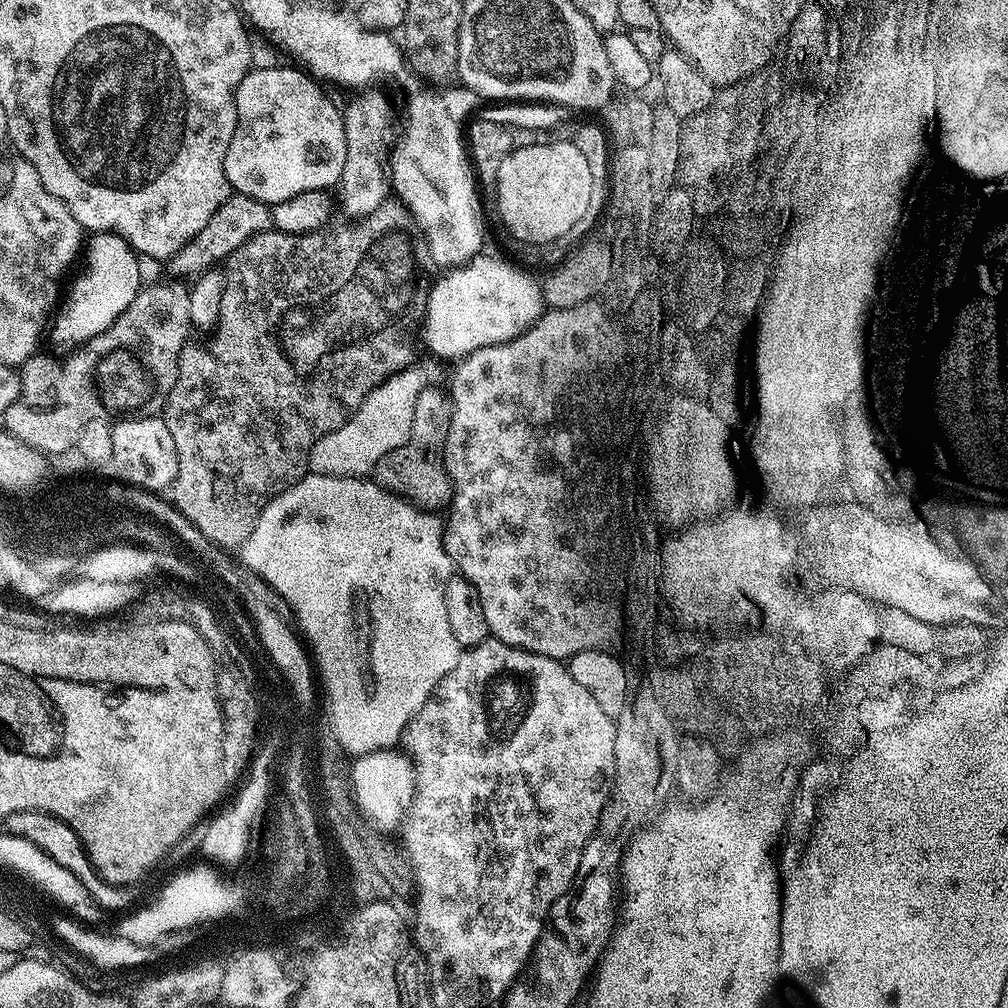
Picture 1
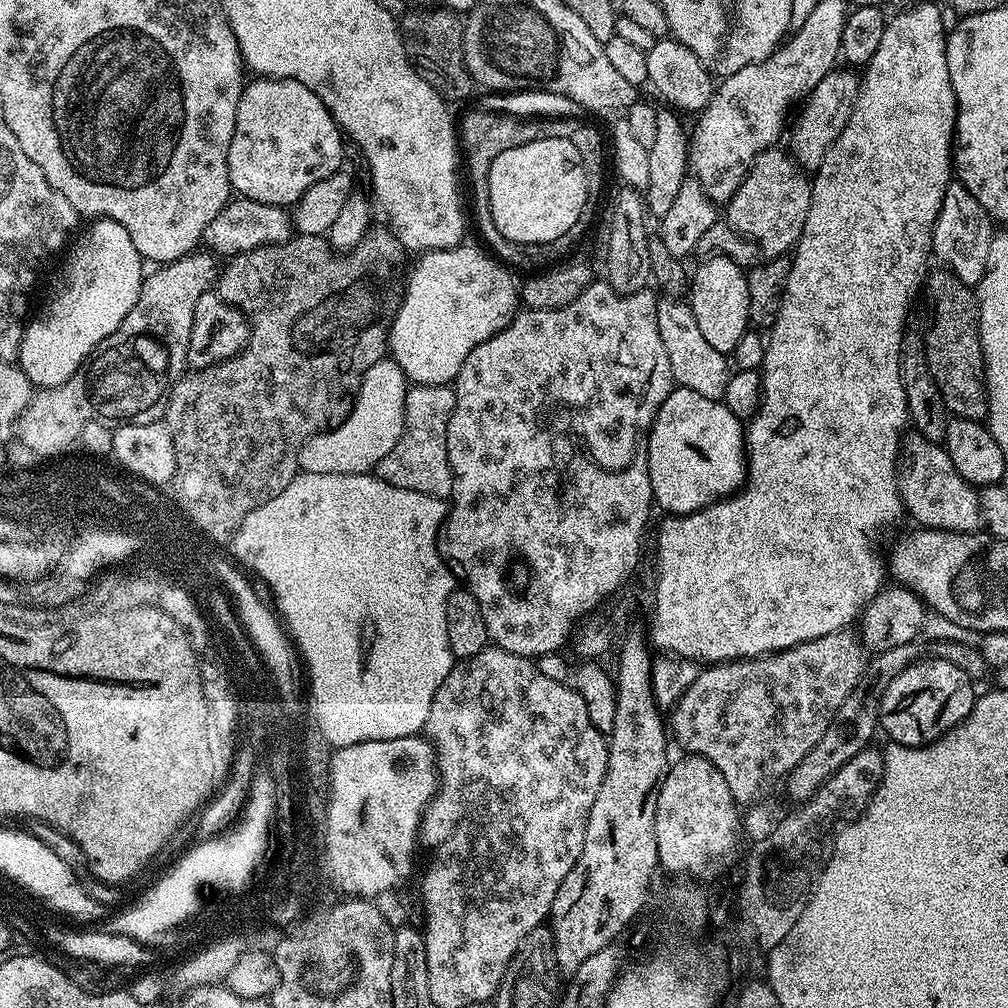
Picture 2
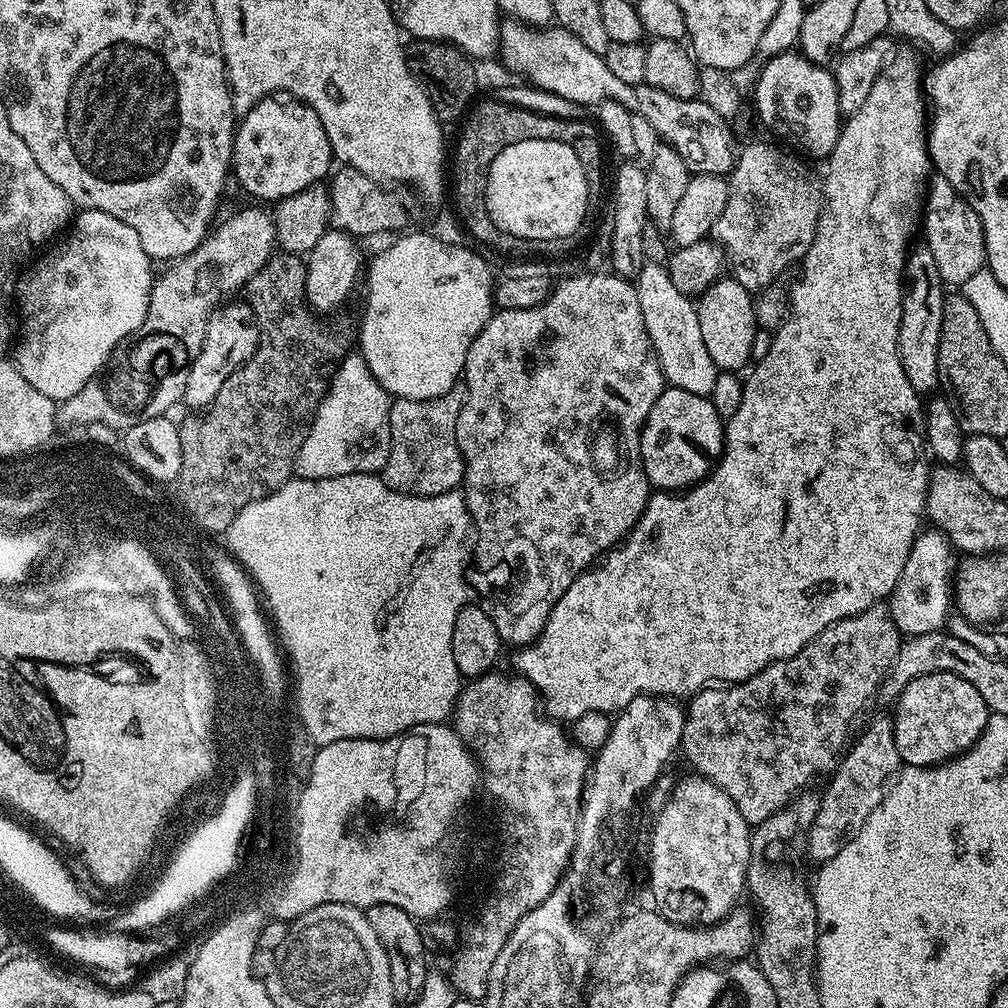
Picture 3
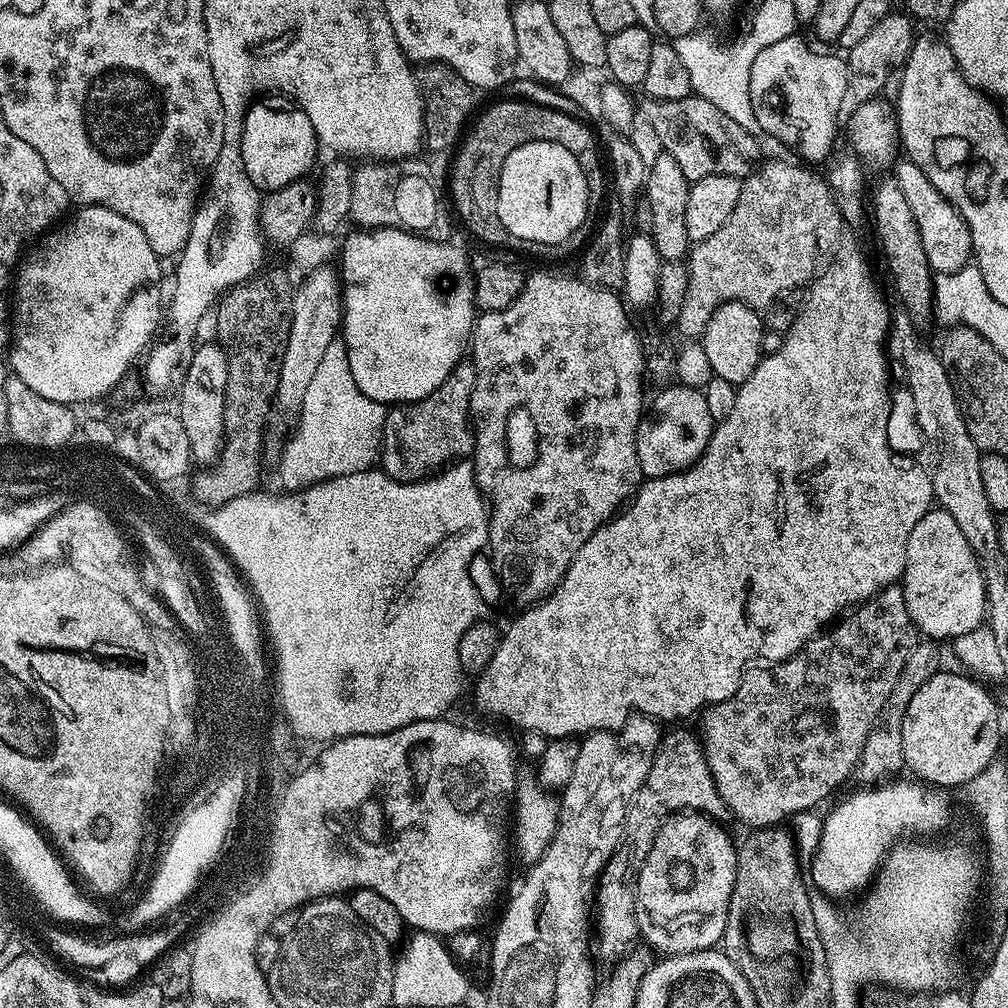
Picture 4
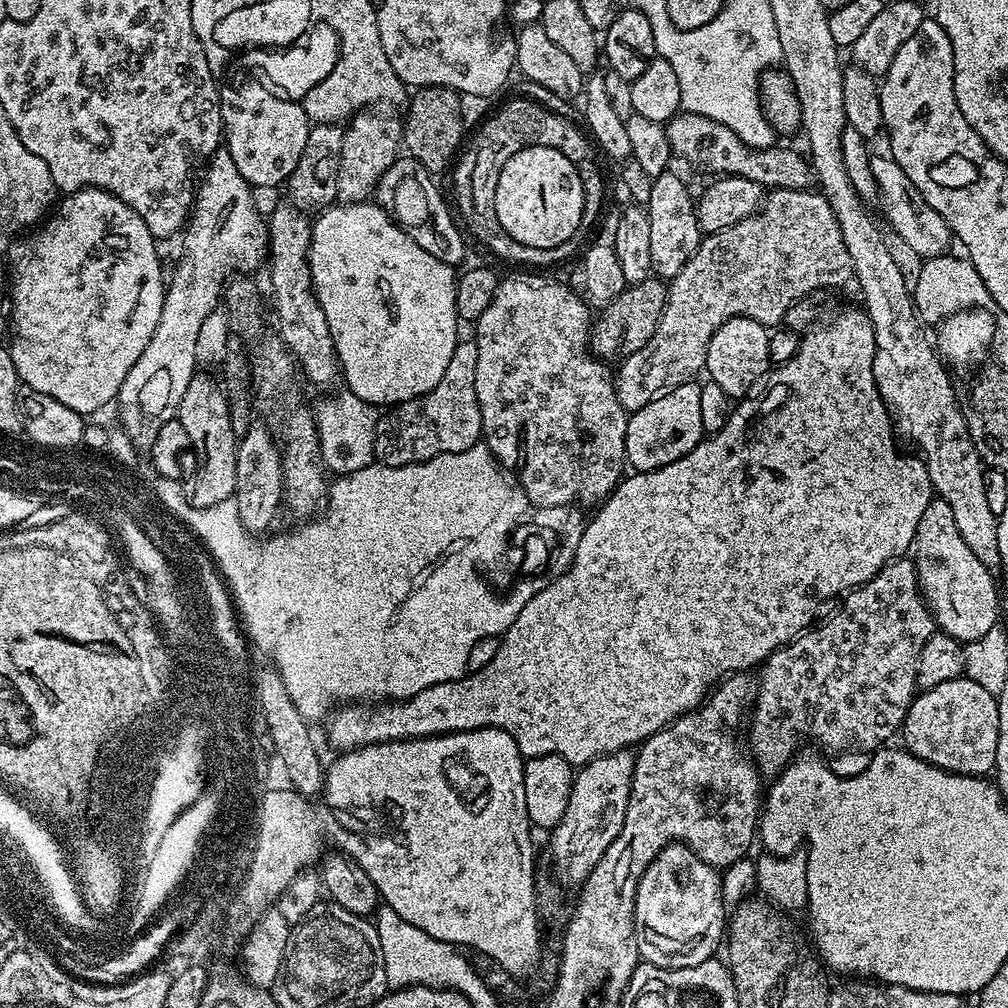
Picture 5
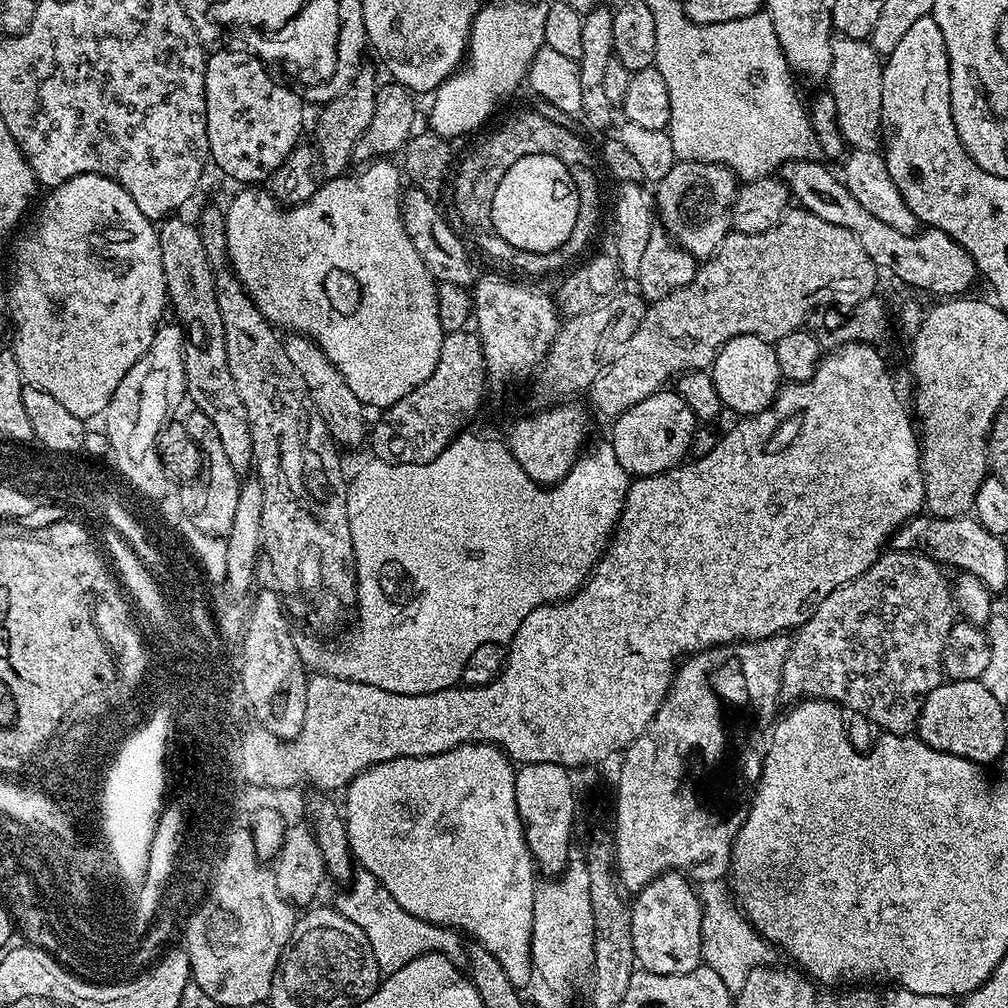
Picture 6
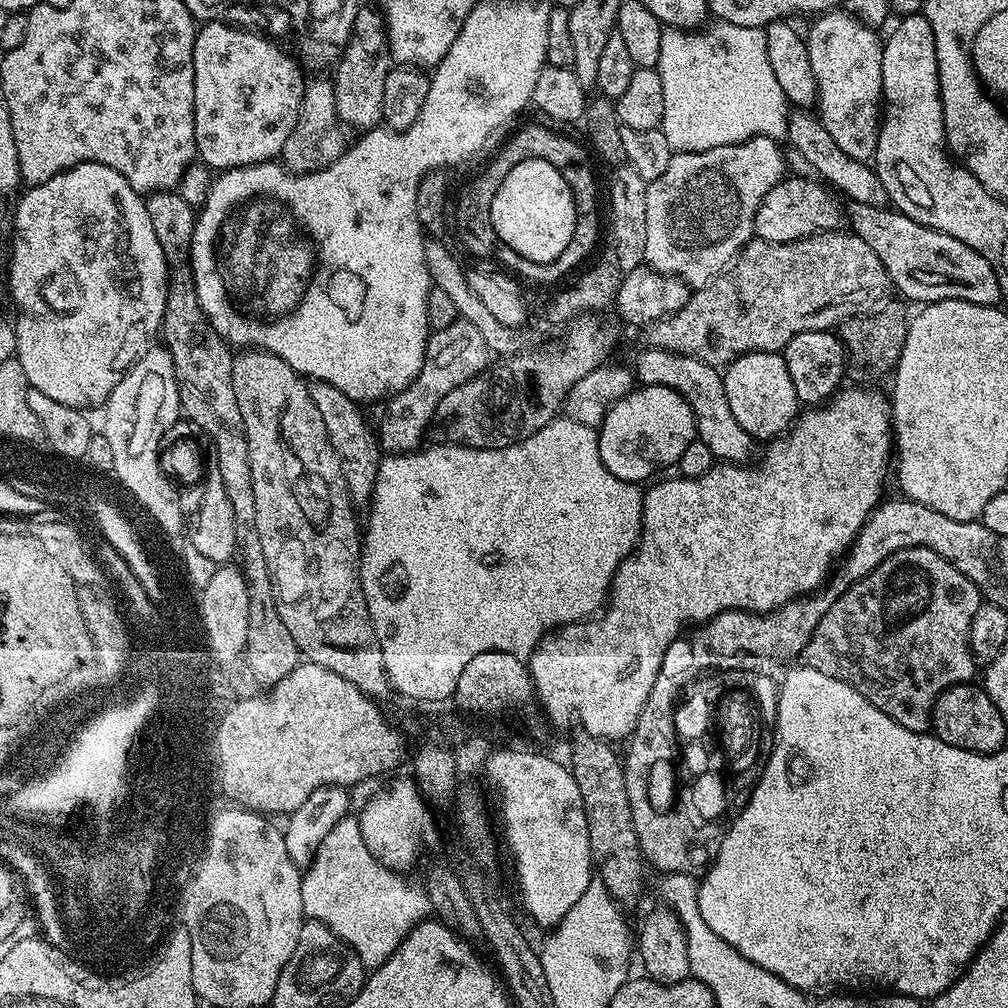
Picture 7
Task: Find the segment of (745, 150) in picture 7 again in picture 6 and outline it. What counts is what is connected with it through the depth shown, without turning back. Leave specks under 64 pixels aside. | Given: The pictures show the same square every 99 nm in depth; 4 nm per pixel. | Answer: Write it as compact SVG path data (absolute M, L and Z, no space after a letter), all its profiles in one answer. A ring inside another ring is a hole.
M681 160L666 178L658 181L655 188L654 208L664 231L694 257L714 255L732 228L731 211L738 191L738 179L731 168Z

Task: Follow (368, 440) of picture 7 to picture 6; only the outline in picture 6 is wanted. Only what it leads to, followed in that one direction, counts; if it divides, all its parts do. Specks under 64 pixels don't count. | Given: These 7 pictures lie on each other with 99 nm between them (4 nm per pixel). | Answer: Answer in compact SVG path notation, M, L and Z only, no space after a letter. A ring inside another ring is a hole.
M292 334L284 340L284 349L290 362L294 362L298 374L302 374L302 382L306 382L306 390L310 390L310 398L314 398L314 406L318 406L318 414L322 414L322 422L326 422L328 432L337 445L356 448L365 443L370 432L370 420L364 417L366 405L350 390L346 378L342 378L342 370L326 358L326 354L316 341L308 339L304 334Z

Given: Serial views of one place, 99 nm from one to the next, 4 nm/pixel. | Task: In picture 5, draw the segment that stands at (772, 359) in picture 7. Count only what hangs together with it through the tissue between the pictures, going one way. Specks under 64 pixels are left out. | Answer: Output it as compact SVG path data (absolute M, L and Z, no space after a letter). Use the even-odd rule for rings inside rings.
M735 316L730 318L730 322L722 322L722 326L714 330L714 338L710 338L710 346L706 350L704 366L707 379L717 383L729 398L747 397L770 368L768 333L769 329L754 322L754 318Z

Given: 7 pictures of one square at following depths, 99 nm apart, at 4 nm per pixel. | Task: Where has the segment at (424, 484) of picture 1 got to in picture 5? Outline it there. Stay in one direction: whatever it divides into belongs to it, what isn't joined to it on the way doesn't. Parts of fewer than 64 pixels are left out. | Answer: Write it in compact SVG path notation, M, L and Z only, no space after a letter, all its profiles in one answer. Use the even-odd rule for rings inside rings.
M475 339L457 340L456 349L450 358L450 366L446 366L446 374L442 374L442 382L438 382L434 390L418 398L410 398L401 404L393 404L381 415L376 424L376 437L374 438L375 459L386 466L397 468L407 464L421 464L442 454L458 454L462 450L470 450L470 446L481 443L482 414L478 406L478 394L474 390L474 370L477 366L478 346Z

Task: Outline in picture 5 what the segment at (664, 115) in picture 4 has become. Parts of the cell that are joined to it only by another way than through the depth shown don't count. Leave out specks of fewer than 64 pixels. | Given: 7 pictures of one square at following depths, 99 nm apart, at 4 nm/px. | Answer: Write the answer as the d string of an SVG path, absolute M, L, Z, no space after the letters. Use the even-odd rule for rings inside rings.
M681 111L666 125L673 157L685 160L704 172L716 172L717 177L745 176L750 182L758 182L765 190L789 188L802 190L810 184L810 164L803 155L799 156L792 148L750 148L744 144L734 130L715 124L710 118L693 112Z

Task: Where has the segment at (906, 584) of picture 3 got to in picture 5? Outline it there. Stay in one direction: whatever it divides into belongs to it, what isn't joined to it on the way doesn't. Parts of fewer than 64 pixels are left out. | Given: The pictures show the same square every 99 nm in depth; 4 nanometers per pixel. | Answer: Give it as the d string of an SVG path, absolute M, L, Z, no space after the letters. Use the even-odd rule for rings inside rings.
M932 499L922 518L918 518L915 552L914 563L920 592L939 631L961 642L973 642L997 627L1000 596L996 593L993 569L983 564L978 554L974 554L974 550L962 542L962 534L958 534L958 526L954 522L954 513L944 500Z

